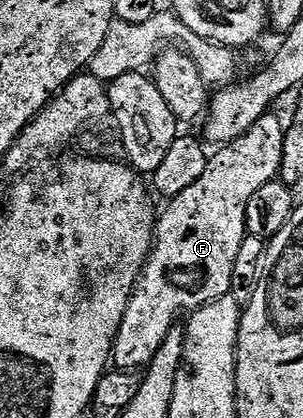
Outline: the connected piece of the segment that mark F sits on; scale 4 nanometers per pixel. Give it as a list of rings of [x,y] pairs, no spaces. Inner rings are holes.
[[[275,113],[264,115],[242,137],[215,150],[218,152],[211,154],[202,176],[166,203],[165,211],[157,218],[152,252],[140,272],[116,335],[112,361],[117,368],[145,368],[156,355],[167,333],[175,328],[176,315],[191,313],[231,294],[236,258],[248,236],[245,229],[246,207],[262,185],[279,176],[282,149],[285,148],[285,130],[285,124]]]

